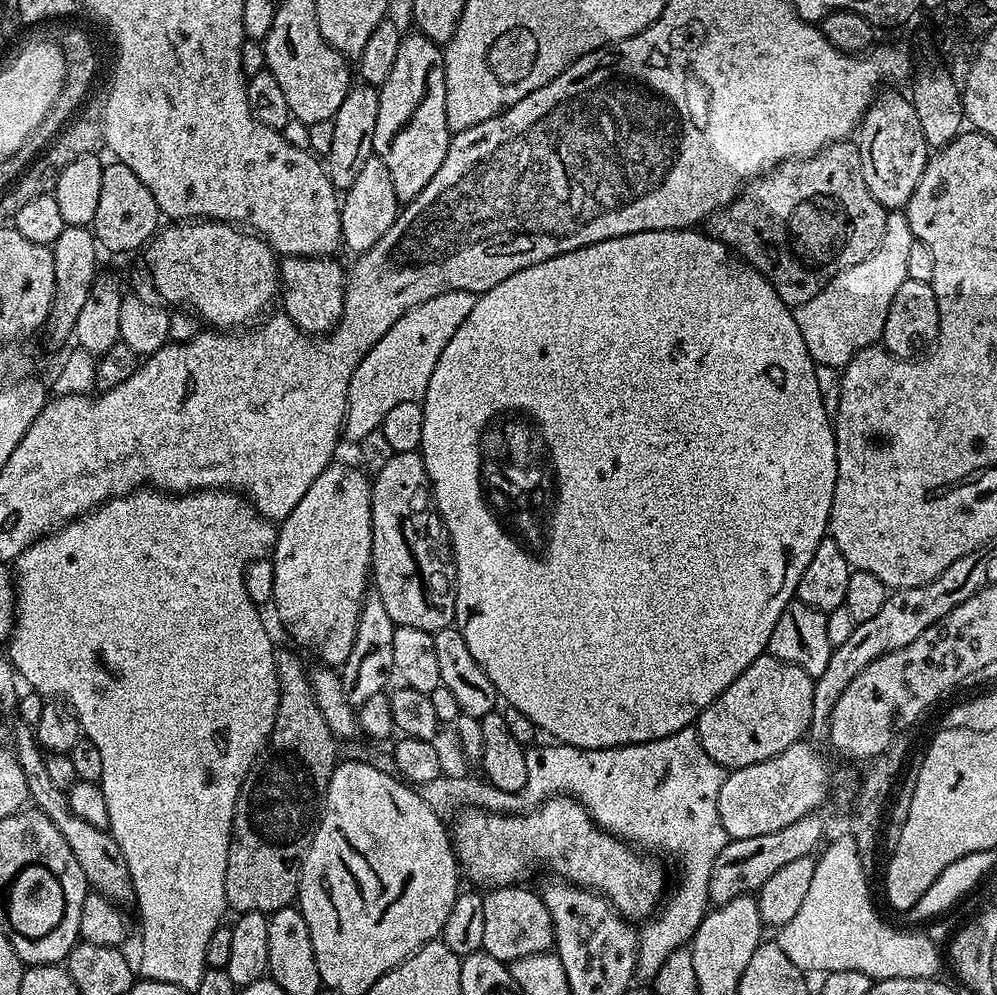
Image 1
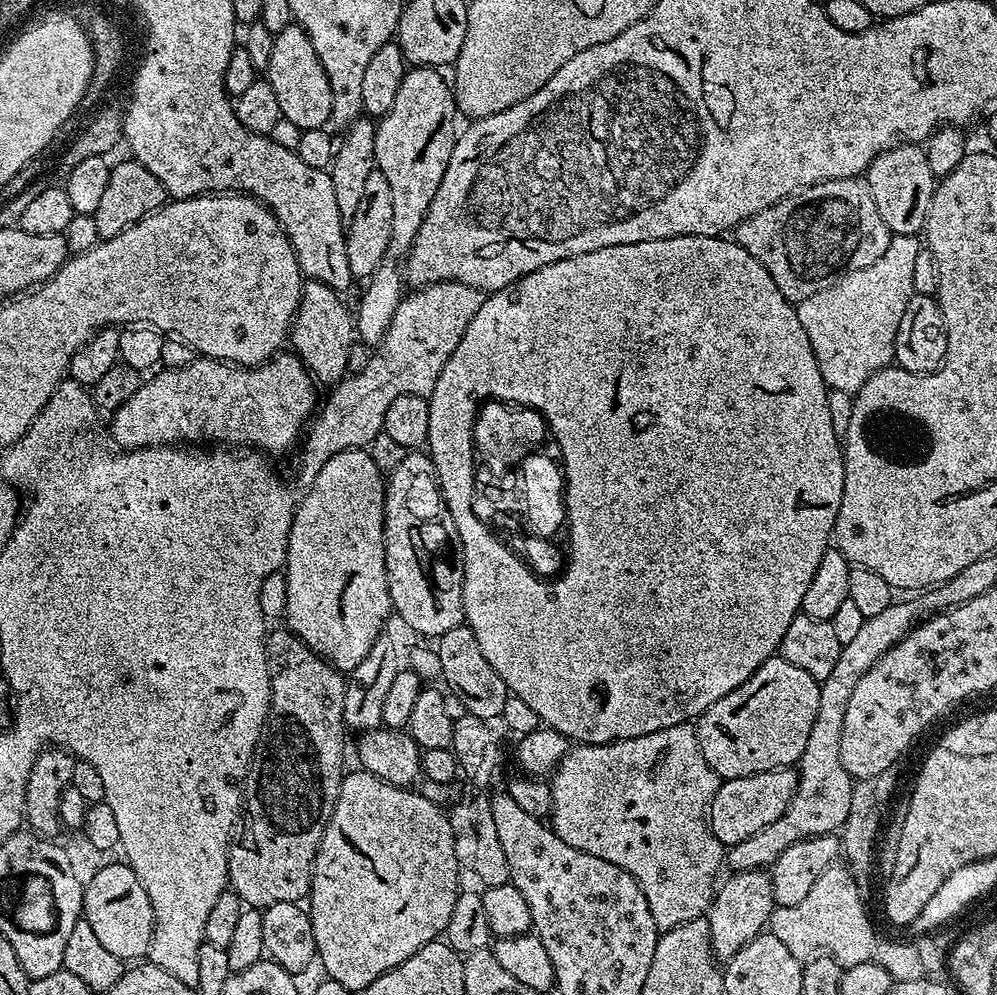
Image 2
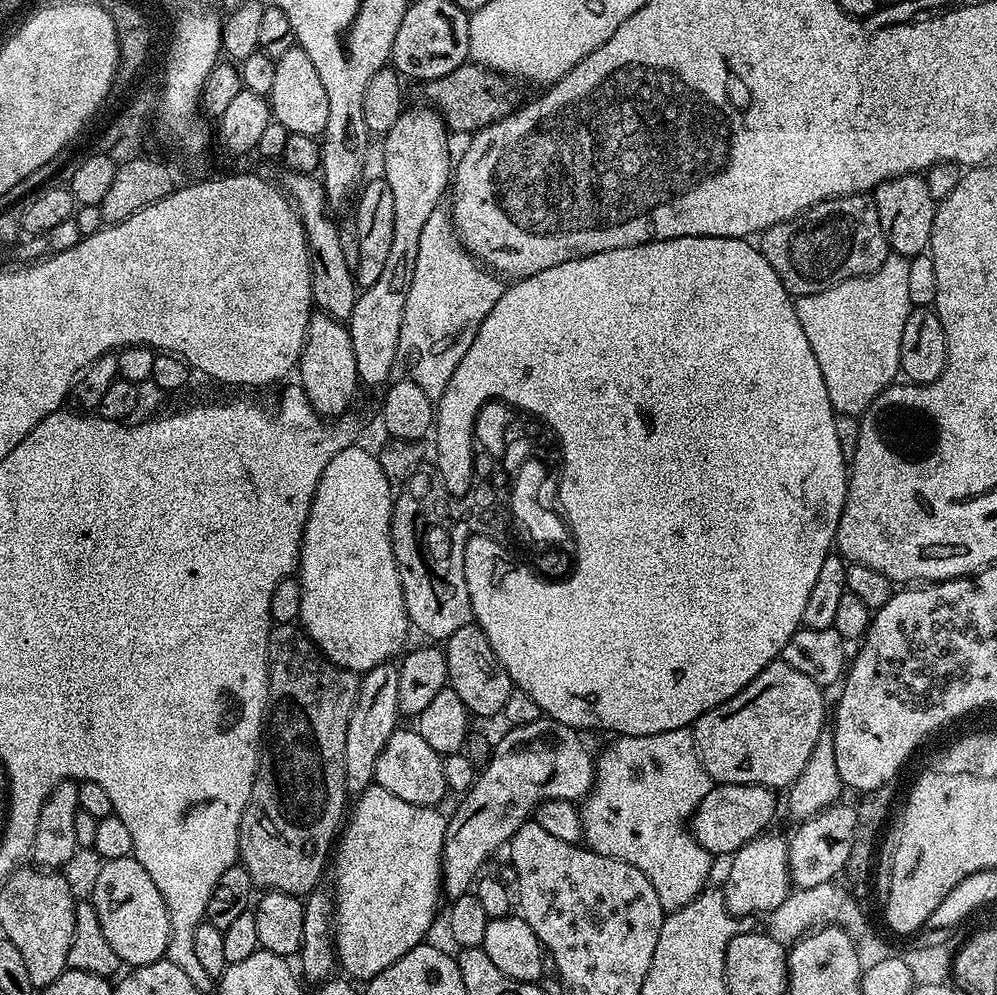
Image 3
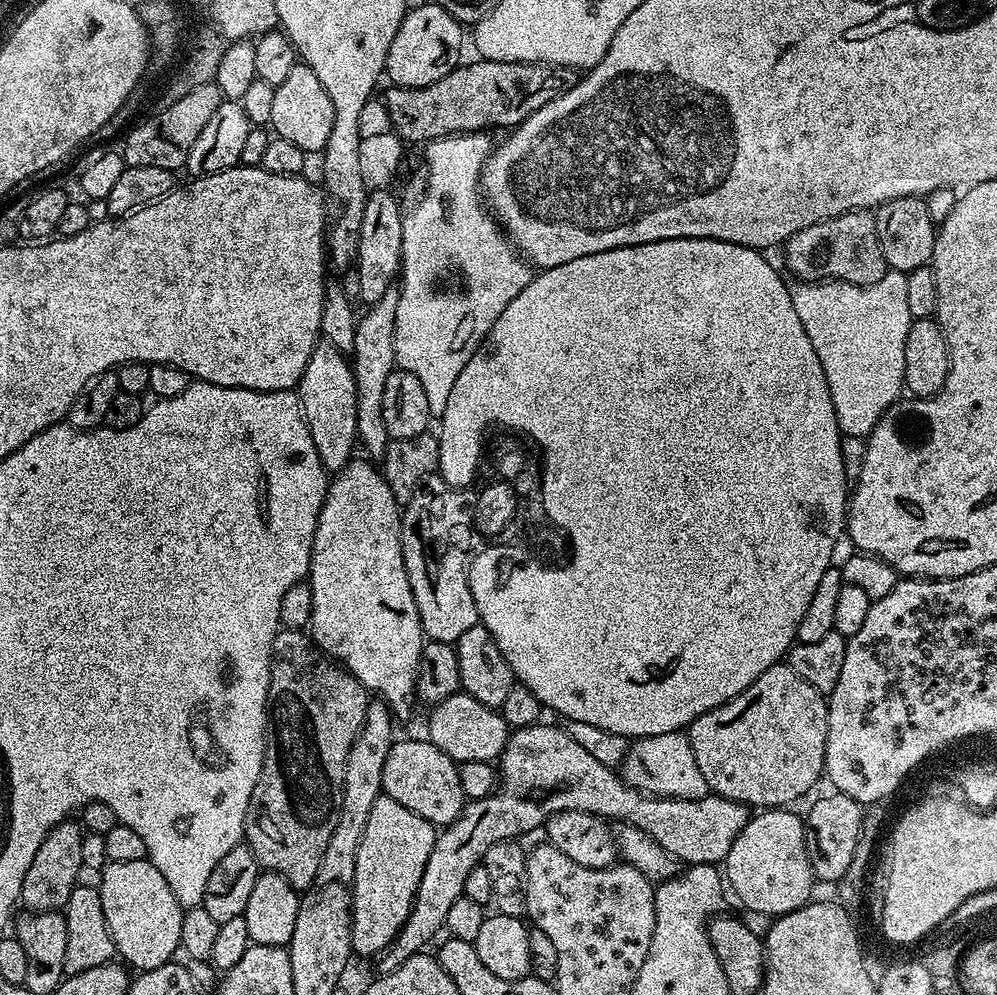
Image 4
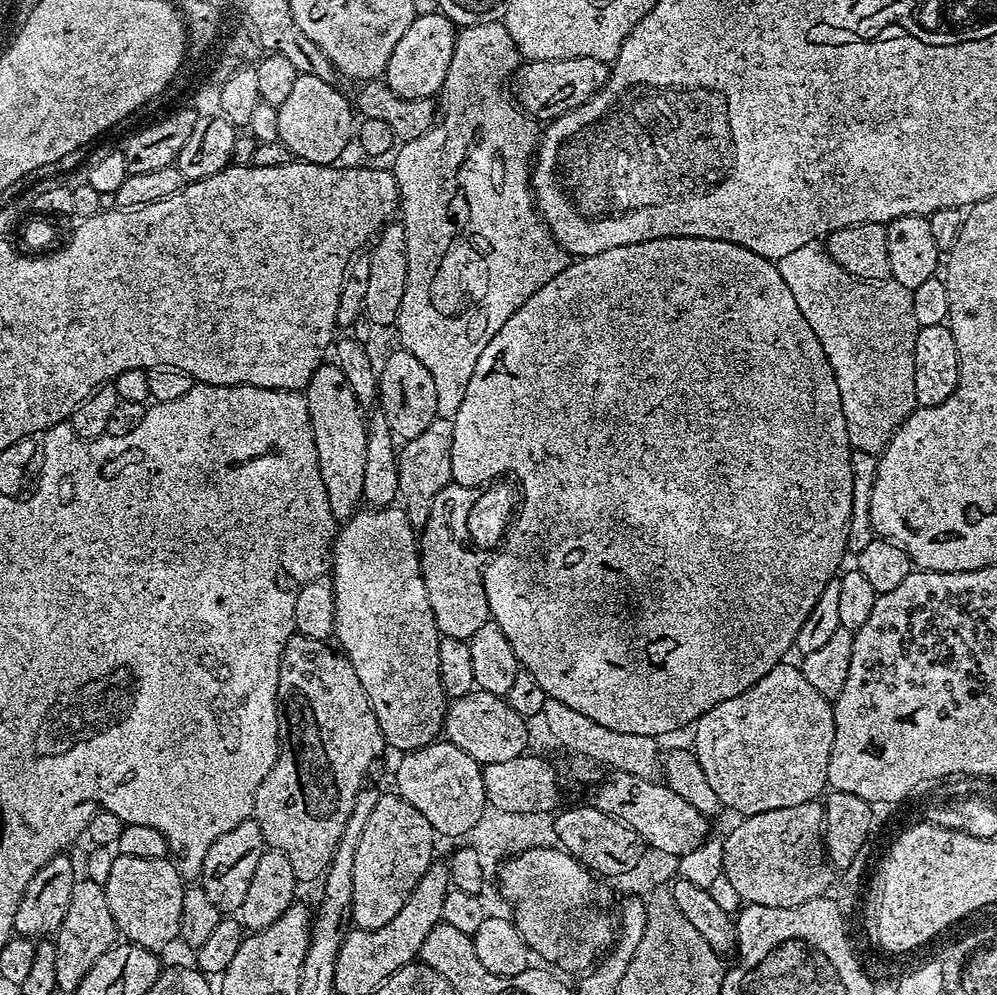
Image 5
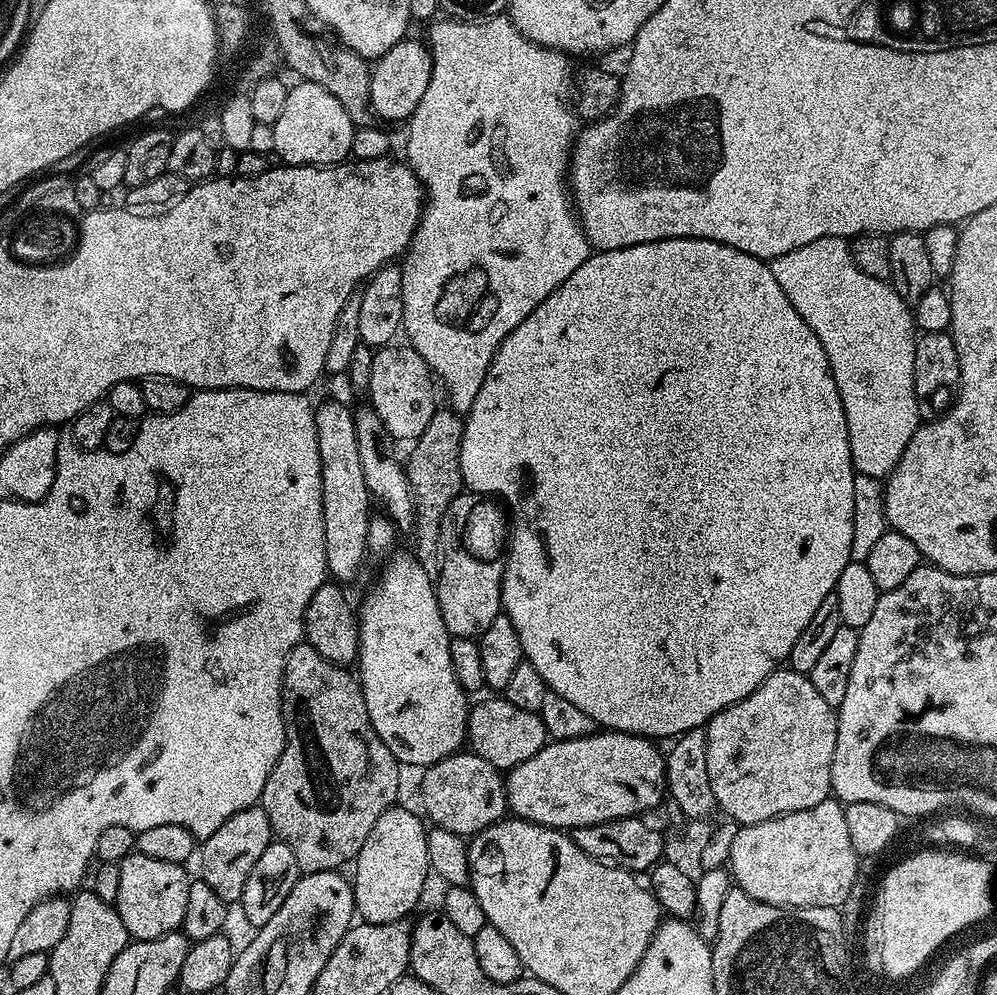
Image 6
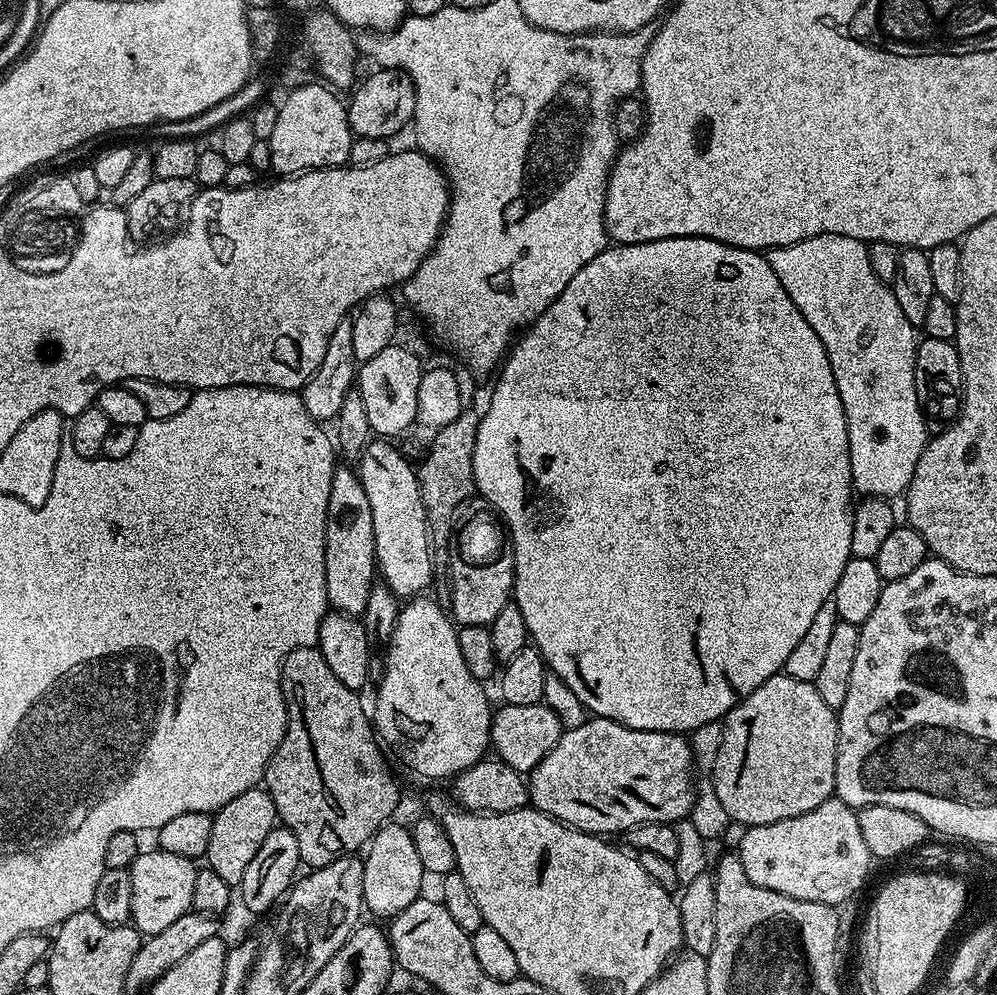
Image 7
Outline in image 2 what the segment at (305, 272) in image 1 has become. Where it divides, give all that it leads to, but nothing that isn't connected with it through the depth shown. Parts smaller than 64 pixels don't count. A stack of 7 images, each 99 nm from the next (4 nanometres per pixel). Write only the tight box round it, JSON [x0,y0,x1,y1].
[290,279,358,386]

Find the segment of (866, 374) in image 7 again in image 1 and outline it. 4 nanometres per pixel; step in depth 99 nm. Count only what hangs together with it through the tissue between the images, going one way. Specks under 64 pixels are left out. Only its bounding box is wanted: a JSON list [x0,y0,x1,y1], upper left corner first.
[794,210,916,369]

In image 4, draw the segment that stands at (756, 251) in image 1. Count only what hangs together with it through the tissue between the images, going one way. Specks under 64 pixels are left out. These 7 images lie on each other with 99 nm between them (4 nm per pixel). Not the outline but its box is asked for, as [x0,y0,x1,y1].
[782,210,890,284]

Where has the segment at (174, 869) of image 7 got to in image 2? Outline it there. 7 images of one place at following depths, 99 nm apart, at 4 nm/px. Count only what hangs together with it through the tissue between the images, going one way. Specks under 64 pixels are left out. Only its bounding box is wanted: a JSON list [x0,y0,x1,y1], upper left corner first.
[82,862,156,962]

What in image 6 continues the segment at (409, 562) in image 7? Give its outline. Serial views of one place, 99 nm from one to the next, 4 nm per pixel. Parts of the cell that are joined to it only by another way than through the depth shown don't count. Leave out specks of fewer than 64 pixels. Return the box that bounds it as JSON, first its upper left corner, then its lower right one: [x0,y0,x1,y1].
[352,403,414,529]

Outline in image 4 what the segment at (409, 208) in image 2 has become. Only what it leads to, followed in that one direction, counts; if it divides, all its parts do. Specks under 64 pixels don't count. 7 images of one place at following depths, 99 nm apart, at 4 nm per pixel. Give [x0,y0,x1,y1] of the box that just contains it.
[350,286,399,458]

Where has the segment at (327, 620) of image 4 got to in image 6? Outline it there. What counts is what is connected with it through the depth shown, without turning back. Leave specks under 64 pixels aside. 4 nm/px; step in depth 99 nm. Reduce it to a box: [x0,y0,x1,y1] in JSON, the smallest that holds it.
[358,550,470,765]

